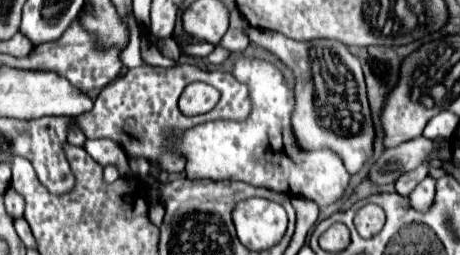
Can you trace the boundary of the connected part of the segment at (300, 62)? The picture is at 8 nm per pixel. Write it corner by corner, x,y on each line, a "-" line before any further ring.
249,29
249,41
275,53
295,77
295,109
293,109
293,133
301,143
301,149
315,151
329,147
341,155
349,173
357,173
367,157
373,153
373,123
367,103
367,91
363,75
351,69
361,69
359,59
347,45
335,39
311,39
293,41
277,31

